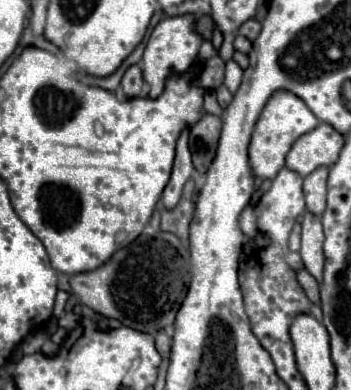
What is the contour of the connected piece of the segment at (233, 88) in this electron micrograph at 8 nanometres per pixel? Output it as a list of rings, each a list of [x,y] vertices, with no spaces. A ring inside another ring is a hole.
[[[233,60],[227,62],[227,68],[225,68],[225,86],[229,88],[229,92],[237,92],[237,86],[241,84],[241,78],[243,78],[243,70],[239,68],[239,64],[235,64]]]

